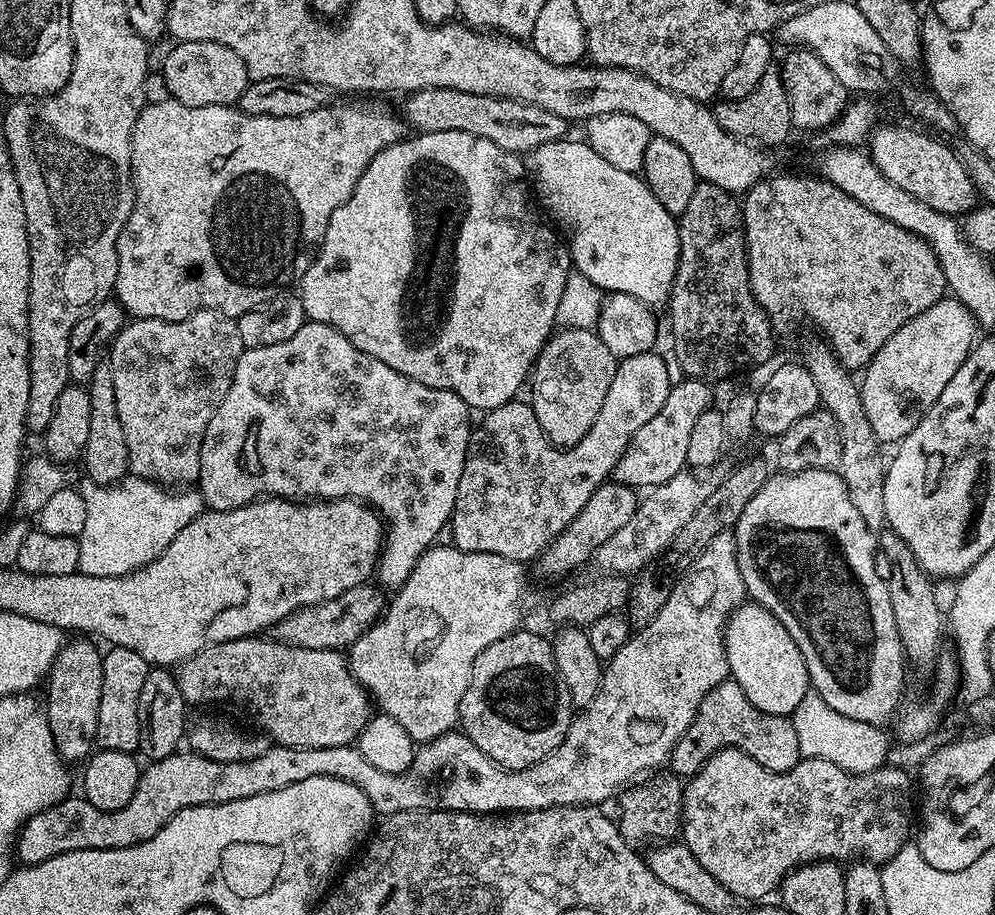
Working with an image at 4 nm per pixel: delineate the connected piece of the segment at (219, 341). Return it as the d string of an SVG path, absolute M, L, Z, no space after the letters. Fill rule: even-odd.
M209 308L178 322L132 318L125 323L110 345L106 363L114 378L118 418L122 418L122 430L126 430L131 475L165 486L192 486L199 481L206 426L210 426L214 410L222 406L222 398L226 398L226 390L230 390L230 382L234 382L234 370L244 350L235 319Z

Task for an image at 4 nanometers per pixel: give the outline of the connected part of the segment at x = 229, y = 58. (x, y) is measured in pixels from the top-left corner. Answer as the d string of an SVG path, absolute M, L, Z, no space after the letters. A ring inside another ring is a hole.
M189 40L171 46L173 48L165 54L162 67L166 90L171 99L182 102L182 106L232 106L245 99L250 83L246 62L242 62L242 58L238 58L230 46Z

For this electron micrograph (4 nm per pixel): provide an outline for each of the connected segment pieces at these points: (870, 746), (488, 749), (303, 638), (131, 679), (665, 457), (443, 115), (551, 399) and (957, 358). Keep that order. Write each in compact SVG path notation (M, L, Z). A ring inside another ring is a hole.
M808 691L806 698L798 702L798 706L790 717L794 726L794 734L798 734L798 750L803 759L826 758L826 762L834 762L834 766L842 766L849 774L861 776L873 772L888 764L890 741L883 727L866 722L858 722L858 718L846 718L846 714L838 714L817 692Z
M524 631L511 632L478 654L472 664L470 686L466 686L466 694L460 703L458 721L464 735L469 736L474 746L478 746L482 754L509 772L534 766L534 762L546 758L546 754L554 751L566 738L574 715L566 682L562 682L562 674L558 674L558 666L554 663L551 643L547 639L544 641L536 632Z
M365 582L346 590L337 600L327 600L321 604L315 604L309 608L300 608L286 619L279 620L270 629L271 639L277 640L279 644L290 646L302 646L310 650L347 650L352 643L376 620L380 619L385 607L386 596L379 587ZM384 595L384 596L383 596Z
M112 646L107 651L103 653L102 702L98 702L96 744L103 750L135 753L140 746L140 695L142 694L142 682L146 682L146 674L150 665L147 660L142 658L142 654L134 654L134 650Z
M680 378L668 391L666 402L638 434L629 442L627 448L620 452L618 466L614 466L611 479L617 484L625 484L637 490L651 490L662 482L670 482L674 474L685 471L688 459L686 446L690 443L690 433L694 431L694 422L709 411L712 392L702 380Z
M423 88L417 92L407 93L405 100L408 101L404 104L404 112L402 111L403 119L411 127L413 124L416 127L413 129L417 133L462 130L474 134L478 138L486 138L502 150L517 154L527 154L546 142L563 140L569 135L569 121L564 120L558 114L550 114L550 110L542 110L542 106L524 104L520 100L499 100L497 96L479 96L470 94L466 90L454 90L453 88Z
M561 327L548 337L530 373L530 403L538 418L538 426L542 426L550 443L557 448L573 448L579 440L586 438L590 426L594 426L594 418L598 418L598 410L602 410L602 402L606 402L606 390L610 390L610 382L614 382L617 363L616 356L606 348L602 338L591 328Z
M945 298L934 302L930 310L924 310L910 322L906 322L874 354L874 358L863 369L859 381L862 406L870 430L874 430L877 440L884 446L900 443L924 415L938 402L938 394L946 390L946 382L958 374L958 366L968 357L977 343L978 325L976 316L955 298Z

